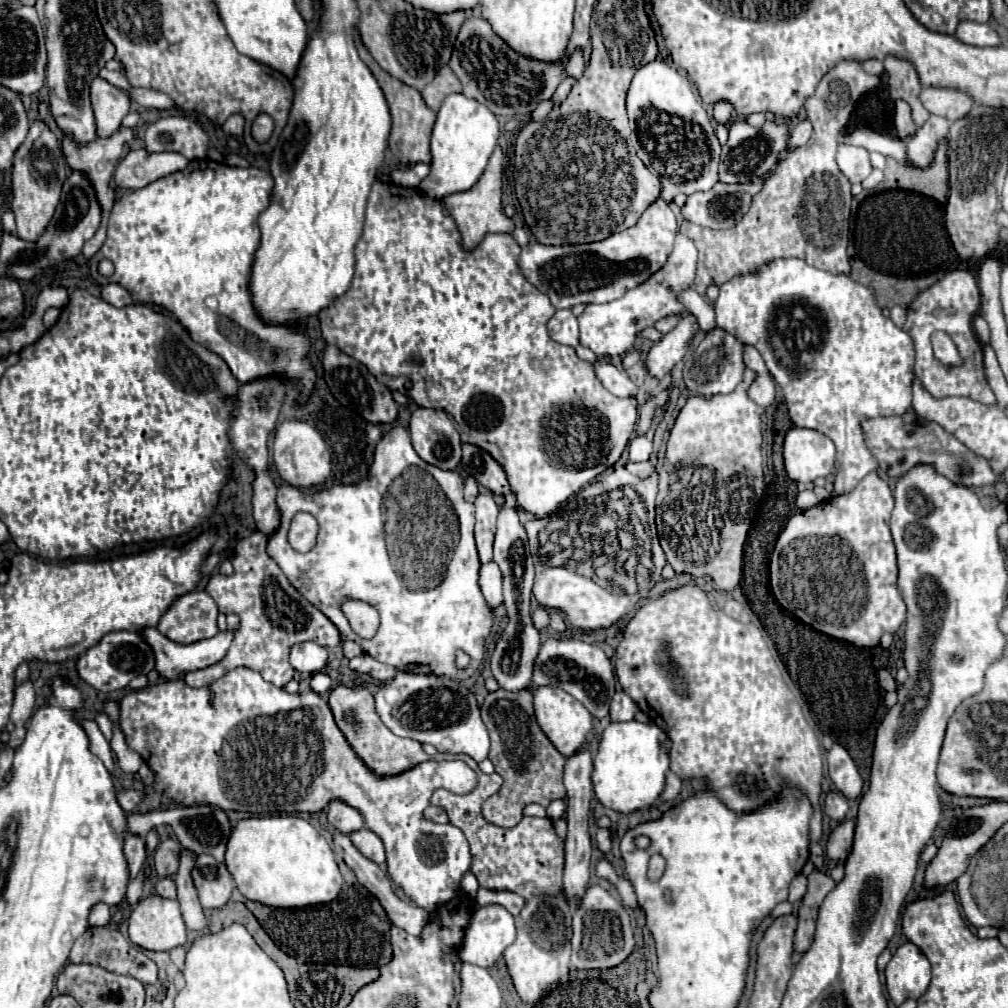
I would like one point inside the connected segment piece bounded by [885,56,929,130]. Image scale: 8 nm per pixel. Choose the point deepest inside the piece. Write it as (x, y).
(904, 82)

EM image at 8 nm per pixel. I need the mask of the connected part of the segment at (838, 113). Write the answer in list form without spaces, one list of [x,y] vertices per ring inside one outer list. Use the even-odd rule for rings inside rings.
[[[841,60],[821,78],[815,94],[805,100],[807,118],[813,124],[811,140],[805,146],[789,150],[779,160],[741,222],[729,230],[711,230],[693,222],[681,222],[681,232],[689,236],[699,250],[697,276],[691,286],[695,292],[705,294],[711,280],[723,284],[775,258],[801,258],[821,270],[851,272],[847,258],[849,216],[845,210],[845,202],[851,202],[851,182],[835,162],[835,148],[837,136],[843,132],[855,106],[853,90],[871,90],[877,84],[879,78],[865,74],[859,62]]]

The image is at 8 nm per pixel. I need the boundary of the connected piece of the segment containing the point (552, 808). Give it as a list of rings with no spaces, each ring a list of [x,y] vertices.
[[[555,800],[555,802],[551,802],[549,808],[547,808],[547,816],[555,822],[555,820],[559,820],[559,818],[565,816],[565,810],[567,810],[565,802],[563,802],[563,800]]]

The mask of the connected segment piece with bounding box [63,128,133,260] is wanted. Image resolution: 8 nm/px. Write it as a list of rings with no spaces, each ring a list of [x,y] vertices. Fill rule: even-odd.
[[[119,128],[113,136],[109,136],[109,138],[99,138],[99,140],[95,140],[95,142],[91,142],[89,146],[75,146],[67,136],[63,136],[63,154],[65,154],[67,164],[71,166],[71,170],[77,170],[77,172],[81,172],[81,174],[87,174],[87,178],[89,178],[89,182],[93,184],[95,194],[97,194],[97,198],[99,198],[99,206],[101,206],[101,226],[99,226],[99,230],[95,232],[95,236],[93,236],[91,240],[87,240],[85,246],[83,246],[83,256],[85,256],[87,260],[89,260],[93,254],[97,254],[99,248],[101,248],[103,242],[105,242],[107,218],[109,218],[111,206],[113,206],[113,202],[115,202],[115,194],[113,194],[113,190],[109,188],[109,180],[111,180],[111,174],[113,174],[113,170],[115,170],[115,166],[117,166],[121,154],[123,154],[125,142],[131,140],[131,138],[133,138],[133,130],[131,130],[131,128]]]

